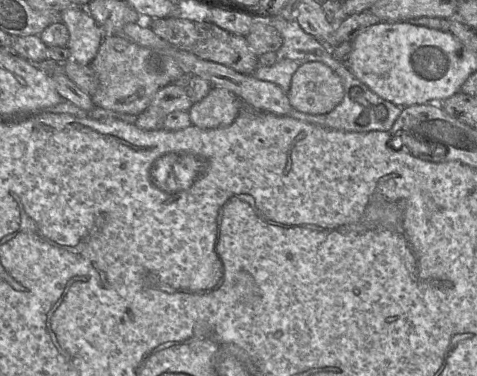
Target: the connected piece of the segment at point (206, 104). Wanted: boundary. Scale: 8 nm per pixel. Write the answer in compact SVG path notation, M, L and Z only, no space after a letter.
M212 87L209 94L189 110L192 125L214 129L231 125L240 112L242 101L231 91Z

